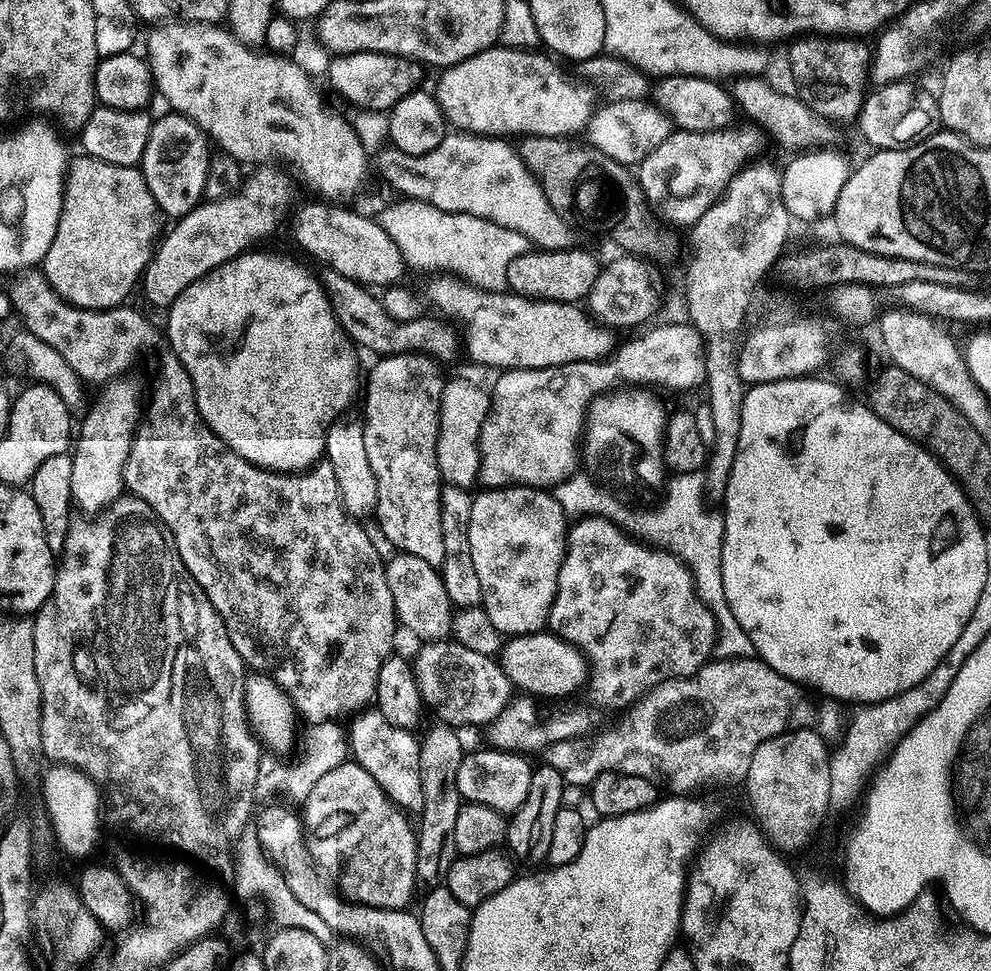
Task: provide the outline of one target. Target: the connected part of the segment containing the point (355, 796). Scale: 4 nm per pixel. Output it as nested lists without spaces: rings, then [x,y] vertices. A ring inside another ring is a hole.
[[[347,762],[323,774],[314,782],[302,810],[302,823],[311,839],[332,840],[332,852],[340,856],[339,891],[351,903],[401,910],[411,905],[408,903],[418,889],[416,832],[408,825],[409,817],[384,795],[382,786],[360,764]]]

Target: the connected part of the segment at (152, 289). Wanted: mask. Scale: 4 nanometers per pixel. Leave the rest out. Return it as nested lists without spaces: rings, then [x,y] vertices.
[[[264,176],[261,180],[252,180],[241,192],[233,196],[224,196],[221,200],[209,199],[197,204],[194,210],[179,217],[172,229],[163,233],[158,247],[155,249],[152,261],[144,269],[142,277],[142,292],[156,308],[167,309],[194,281],[207,276],[209,272],[230,262],[235,256],[242,256],[245,252],[255,249],[259,240],[264,240],[284,220],[288,207],[292,204],[292,184],[284,176]]]

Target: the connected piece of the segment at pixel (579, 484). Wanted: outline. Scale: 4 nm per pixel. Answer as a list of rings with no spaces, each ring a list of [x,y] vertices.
[[[580,470],[573,472],[571,476],[567,476],[559,484],[555,485],[554,495],[556,501],[565,506],[571,506],[571,504],[592,504],[591,511],[595,515],[604,516],[608,520],[614,521],[618,527],[624,529],[629,536],[635,538],[637,541],[643,542],[653,548],[658,548],[662,552],[668,552],[672,556],[676,556],[688,568],[688,573],[692,576],[692,585],[696,588],[696,597],[712,612],[713,617],[721,618],[720,616],[724,616],[724,624],[722,620],[718,632],[722,640],[724,636],[724,648],[728,651],[725,653],[731,654],[736,658],[748,658],[754,652],[752,643],[748,635],[742,630],[742,626],[738,626],[734,614],[728,611],[726,594],[722,590],[722,538],[724,537],[724,518],[719,511],[711,512],[704,505],[704,475],[705,473],[703,471],[682,472],[673,475],[663,489],[662,495],[664,495],[664,501],[657,508],[631,508],[630,505],[623,504],[616,497],[619,495],[613,494],[607,487],[597,483],[591,475],[585,474]]]

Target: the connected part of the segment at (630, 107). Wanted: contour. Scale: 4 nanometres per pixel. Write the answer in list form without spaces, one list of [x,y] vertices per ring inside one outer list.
[[[614,100],[601,105],[588,120],[586,140],[601,157],[607,158],[613,165],[638,165],[674,131],[672,122],[653,103],[644,100]]]

